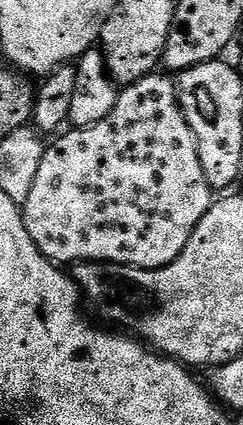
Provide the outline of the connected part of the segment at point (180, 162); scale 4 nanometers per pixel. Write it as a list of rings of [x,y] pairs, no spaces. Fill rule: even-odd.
[[[153,74],[121,87],[114,102],[114,110],[110,110],[110,114],[106,114],[102,122],[94,122],[94,126],[65,131],[53,139],[57,139],[53,144],[49,143],[45,147],[42,162],[34,174],[34,186],[30,186],[30,194],[22,201],[22,211],[24,225],[30,238],[34,238],[34,246],[38,246],[38,250],[47,260],[60,266],[75,266],[81,262],[91,262],[94,264],[126,264],[130,268],[164,268],[180,257],[186,242],[190,242],[198,222],[206,215],[209,208],[213,207],[214,190],[206,182],[206,174],[202,174],[198,142],[194,138],[194,130],[190,130],[186,122],[184,111],[180,108],[177,81],[171,75],[160,75]]]

